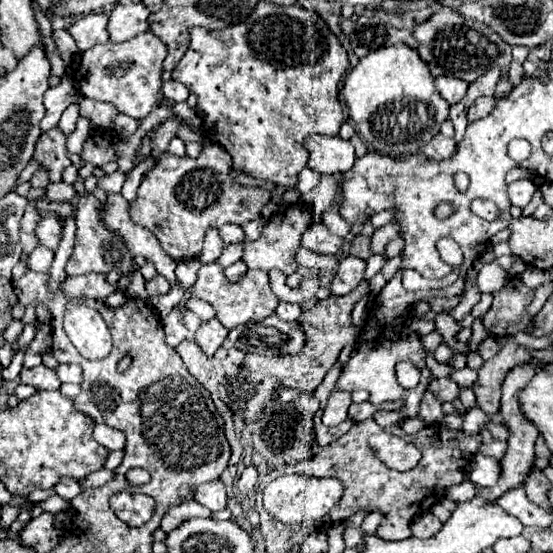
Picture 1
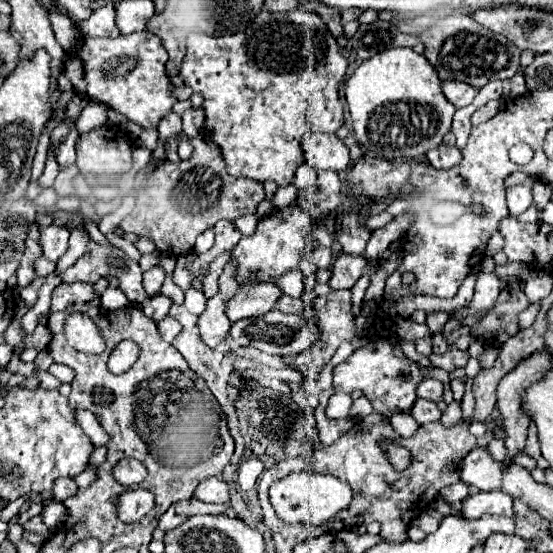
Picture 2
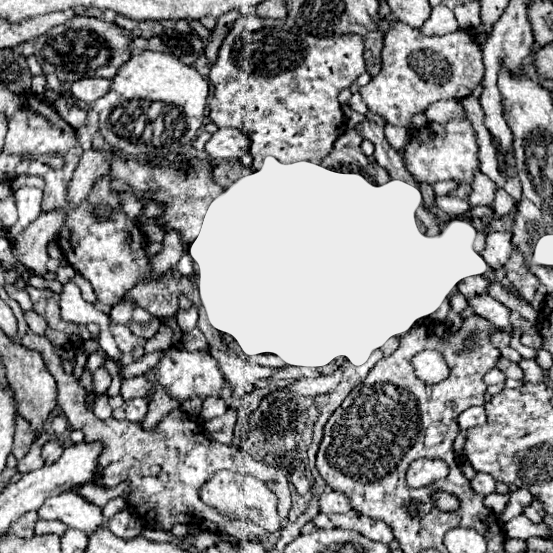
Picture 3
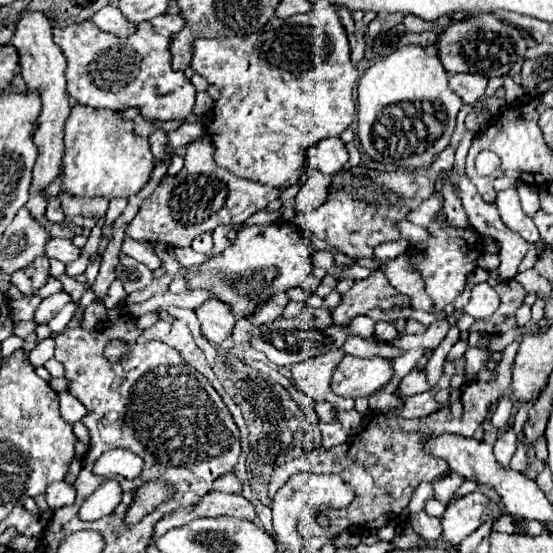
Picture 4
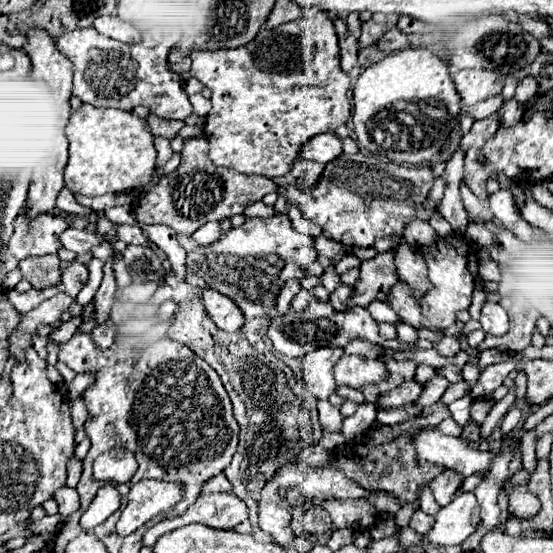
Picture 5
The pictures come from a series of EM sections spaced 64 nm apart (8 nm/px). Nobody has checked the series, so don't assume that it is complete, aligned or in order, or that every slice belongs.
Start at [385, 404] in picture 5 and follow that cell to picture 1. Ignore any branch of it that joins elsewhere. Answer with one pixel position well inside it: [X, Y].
[447, 390]

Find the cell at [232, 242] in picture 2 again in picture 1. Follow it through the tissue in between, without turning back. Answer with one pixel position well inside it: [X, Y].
[232, 234]

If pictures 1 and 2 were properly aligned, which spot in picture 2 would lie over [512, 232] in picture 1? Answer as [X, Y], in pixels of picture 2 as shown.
[512, 237]

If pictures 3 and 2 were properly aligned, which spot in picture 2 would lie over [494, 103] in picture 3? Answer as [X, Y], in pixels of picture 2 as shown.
[53, 104]

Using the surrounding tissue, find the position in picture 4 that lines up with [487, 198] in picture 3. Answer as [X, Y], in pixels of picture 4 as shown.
[63, 205]

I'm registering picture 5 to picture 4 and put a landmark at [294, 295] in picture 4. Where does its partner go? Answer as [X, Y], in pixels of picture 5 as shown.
[297, 282]

